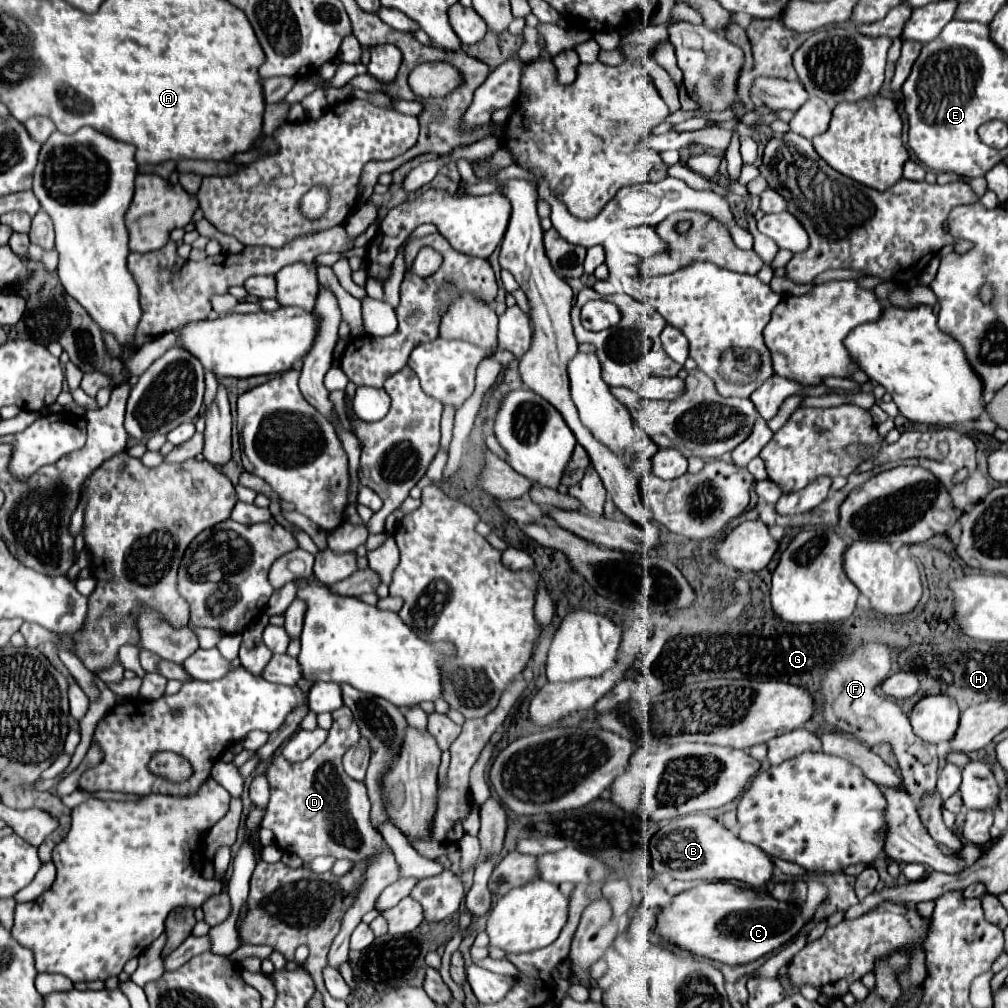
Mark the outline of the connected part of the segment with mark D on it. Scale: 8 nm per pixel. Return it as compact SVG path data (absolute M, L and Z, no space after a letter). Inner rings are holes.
M346 706L338 708L332 716L334 724L328 732L326 742L310 758L296 764L286 764L282 756L274 756L264 766L264 776L270 784L270 802L260 826L274 832L280 850L296 854L304 862L310 862L316 856L332 856L336 860L350 860L354 866L358 862L368 864L360 888L354 894L354 902L342 916L340 932L332 940L328 952L328 964L338 968L338 964L348 962L348 938L352 930L358 926L362 916L374 908L374 902L382 888L396 882L398 866L392 848L384 842L384 838L374 830L370 822L370 798L366 794L364 782L352 780L342 770L342 754L360 738L354 716Z

